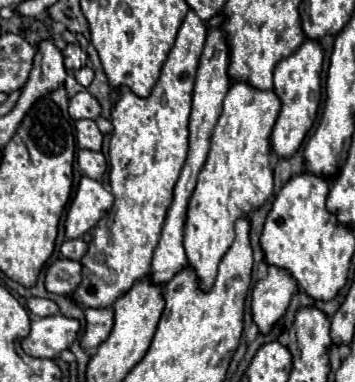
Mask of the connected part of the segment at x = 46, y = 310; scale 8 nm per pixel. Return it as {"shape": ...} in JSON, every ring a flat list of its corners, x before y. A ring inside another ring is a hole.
{"shape":[[30,298,28,308,34,316,54,316,54,314,58,314,58,306,48,298]]}

